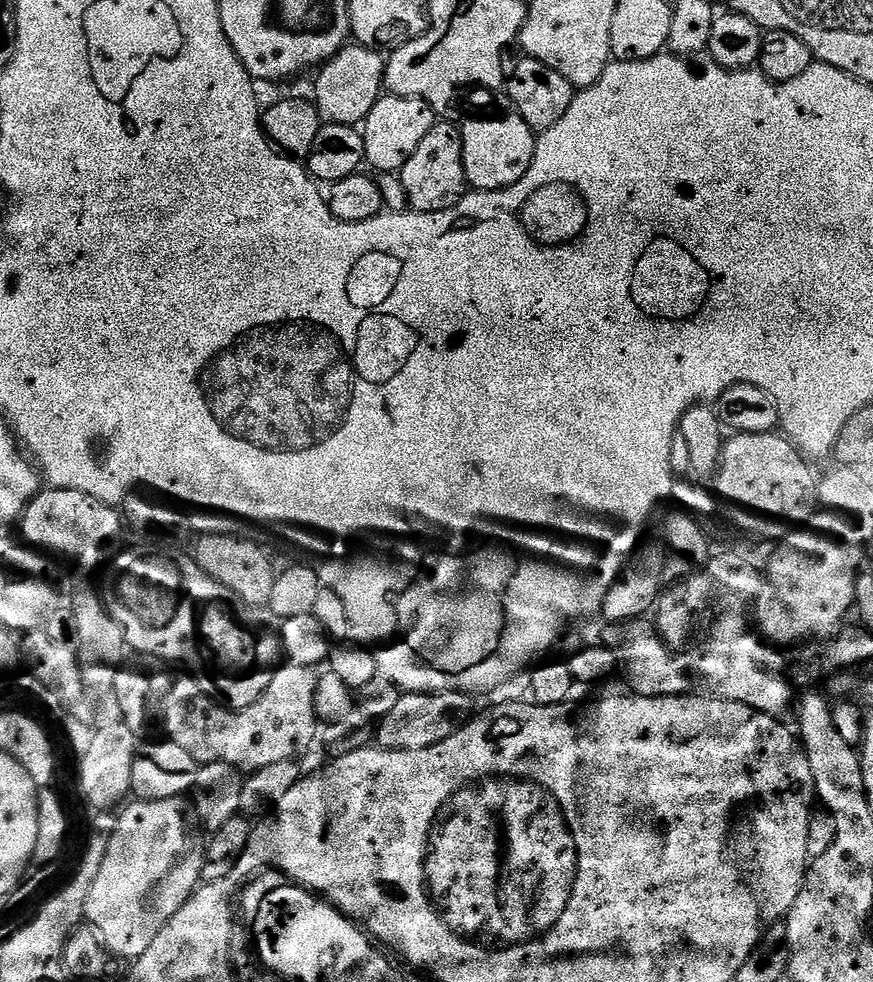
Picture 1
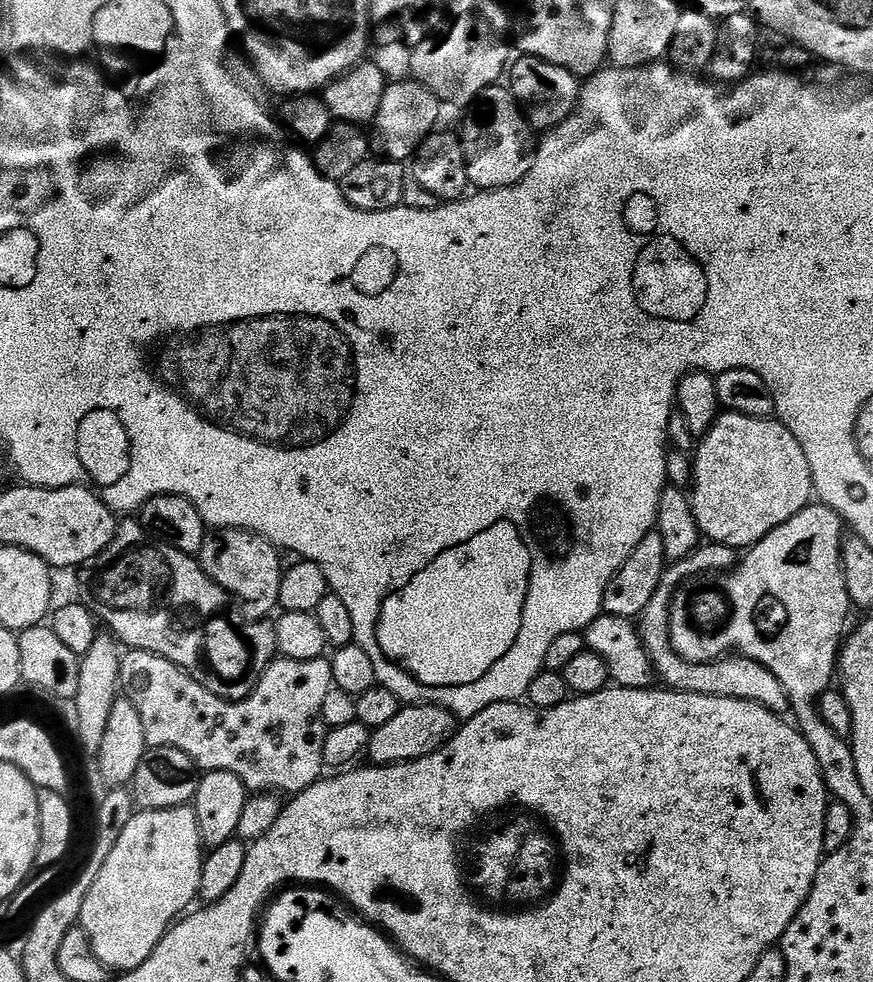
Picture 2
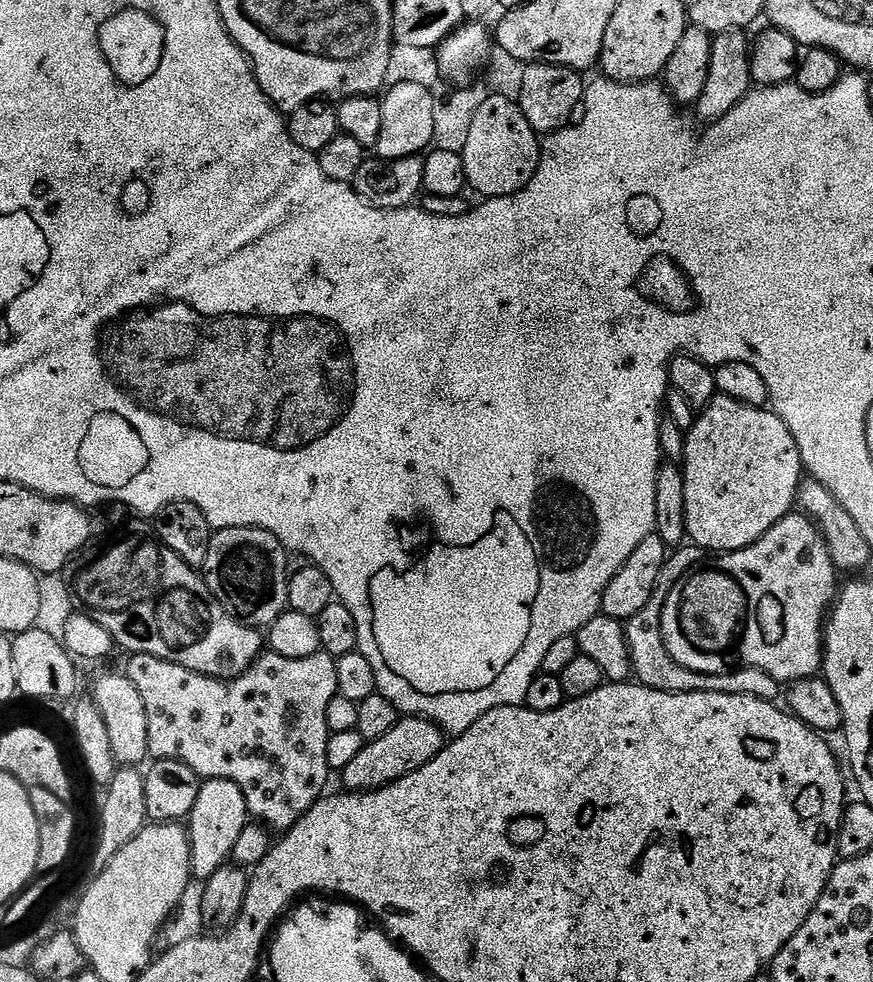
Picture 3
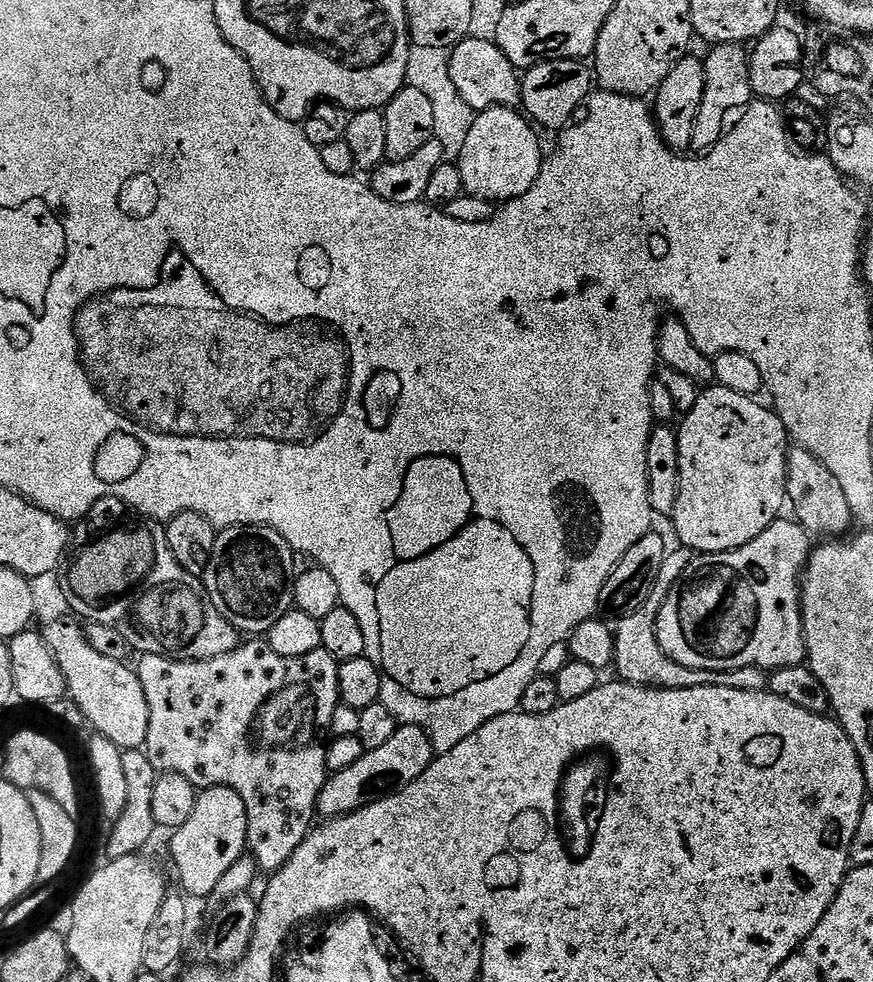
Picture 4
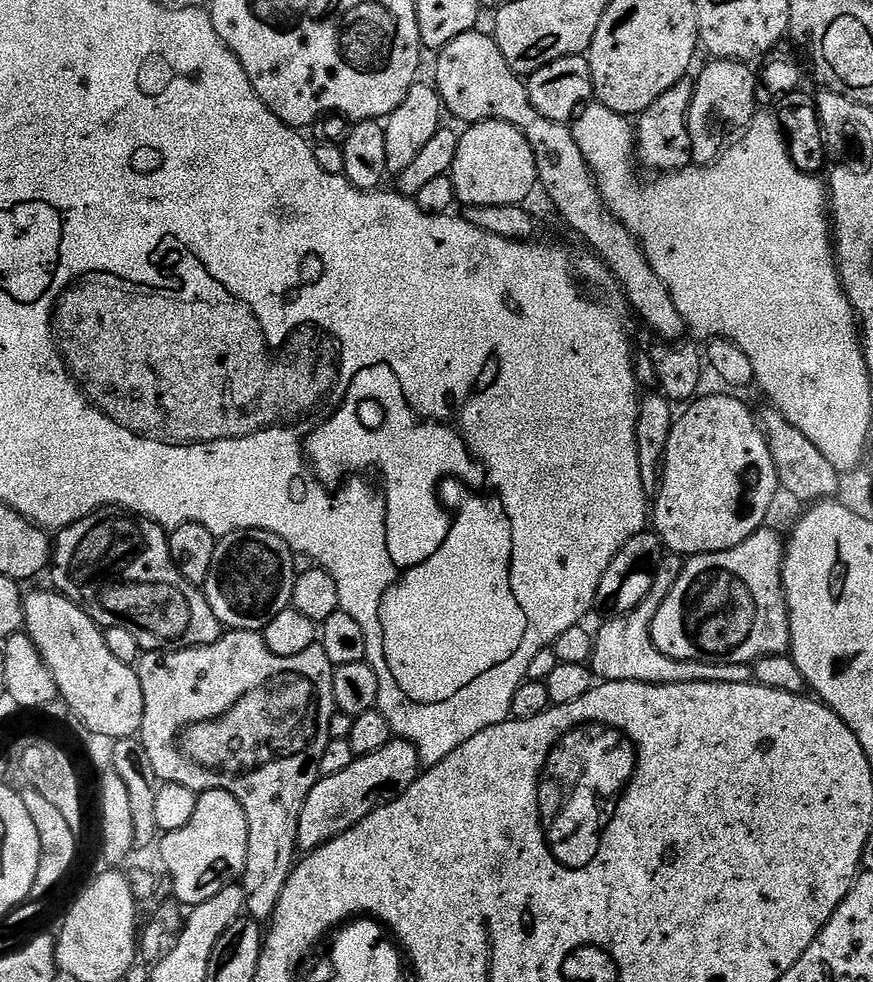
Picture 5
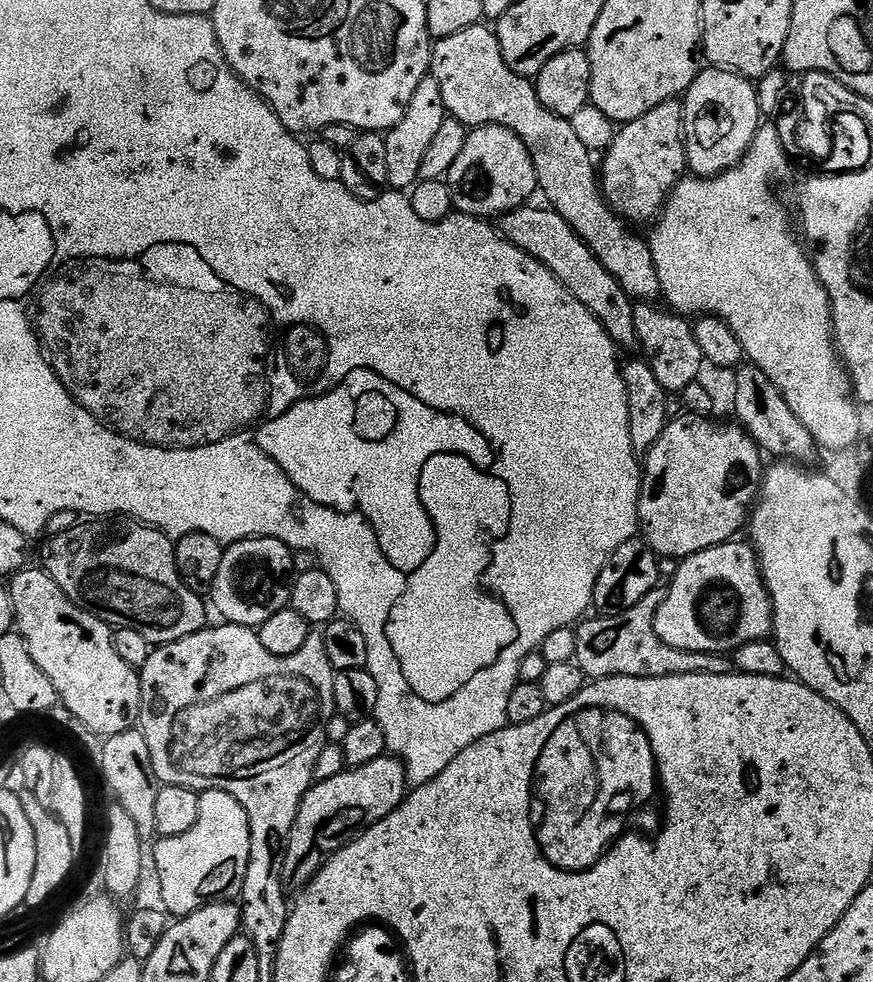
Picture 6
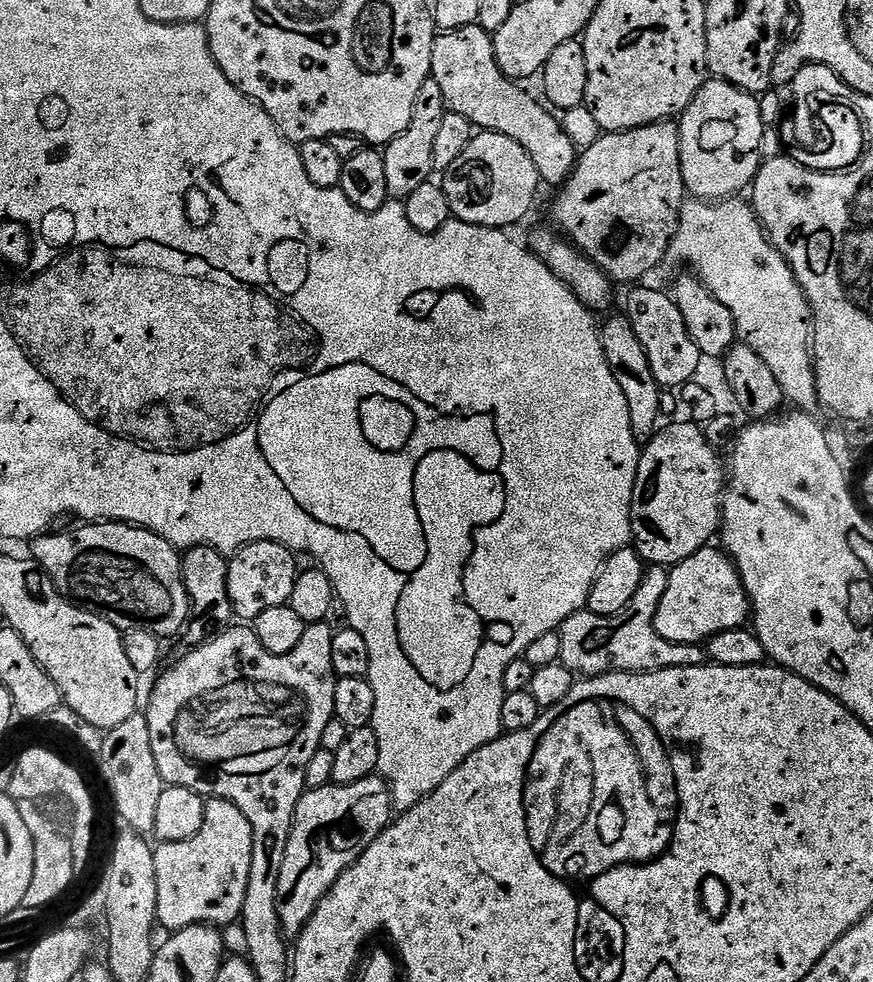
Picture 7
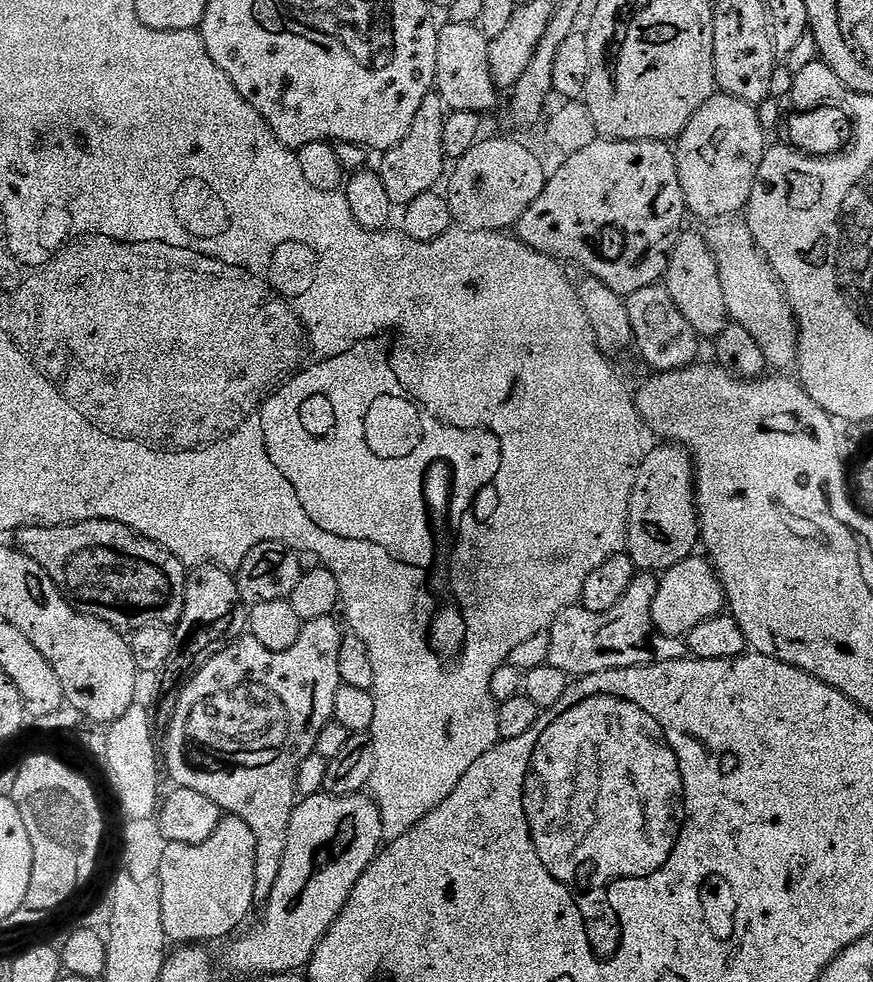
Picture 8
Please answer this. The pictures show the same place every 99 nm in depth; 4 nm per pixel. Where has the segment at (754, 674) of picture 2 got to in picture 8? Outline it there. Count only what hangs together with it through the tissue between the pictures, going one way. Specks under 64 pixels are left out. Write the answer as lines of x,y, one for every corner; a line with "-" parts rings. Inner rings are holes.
637,571
630,582
630,590
622,594
622,602
614,610
591,612
583,606
562,610
548,629
550,658
547,664
567,672
569,677
593,676
606,670
641,668
647,664
661,664
683,660
688,645
681,637
662,634
654,626
652,600
660,585
657,573

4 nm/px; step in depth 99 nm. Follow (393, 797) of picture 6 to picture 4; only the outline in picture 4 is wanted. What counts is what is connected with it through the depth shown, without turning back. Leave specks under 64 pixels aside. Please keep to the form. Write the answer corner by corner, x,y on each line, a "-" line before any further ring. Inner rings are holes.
400,724
394,730
394,735
383,746
378,746
378,750
365,751
354,766
329,775
316,802
317,813
324,818
335,818
345,816
347,812
357,812
373,800
414,782
414,778
421,776
431,766
433,759
428,735
413,724

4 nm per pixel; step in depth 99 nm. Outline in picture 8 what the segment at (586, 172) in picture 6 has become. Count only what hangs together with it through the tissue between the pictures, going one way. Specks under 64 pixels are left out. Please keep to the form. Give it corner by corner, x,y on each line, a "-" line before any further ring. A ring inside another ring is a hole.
445,23
438,38
438,66
435,91
444,100
445,109
453,112
485,114
496,104
498,89
490,74
489,39
476,24

